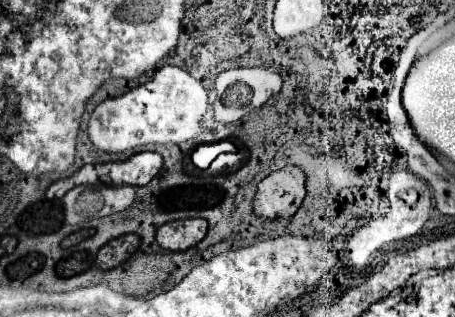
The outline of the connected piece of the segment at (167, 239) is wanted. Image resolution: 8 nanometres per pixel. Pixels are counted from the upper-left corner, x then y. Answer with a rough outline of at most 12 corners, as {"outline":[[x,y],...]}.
{"outline":[[204,218],[166,222],[156,232],[164,250],[188,250],[208,230]]}

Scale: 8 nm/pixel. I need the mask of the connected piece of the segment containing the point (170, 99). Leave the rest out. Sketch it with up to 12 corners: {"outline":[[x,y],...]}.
{"outline":[[178,66],[98,104],[104,152],[202,132],[208,92]]}

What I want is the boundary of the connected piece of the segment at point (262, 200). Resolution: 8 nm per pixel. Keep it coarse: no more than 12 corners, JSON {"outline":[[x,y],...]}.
{"outline":[[286,166],[260,182],[254,210],[262,218],[300,208],[306,174]]}

